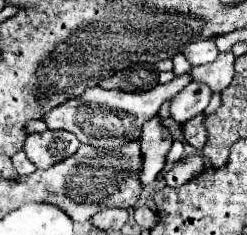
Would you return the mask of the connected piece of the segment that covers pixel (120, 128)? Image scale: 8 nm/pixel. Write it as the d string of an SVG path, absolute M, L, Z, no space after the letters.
M185 72L181 76L175 76L169 84L159 84L147 92L121 92L121 90L105 90L99 86L89 88L79 98L61 104L57 110L51 110L45 122L53 130L73 132L79 142L101 148L117 148L123 146L125 142L139 140L143 122L153 118L159 112L161 104L179 94L191 80L193 80L191 72Z

